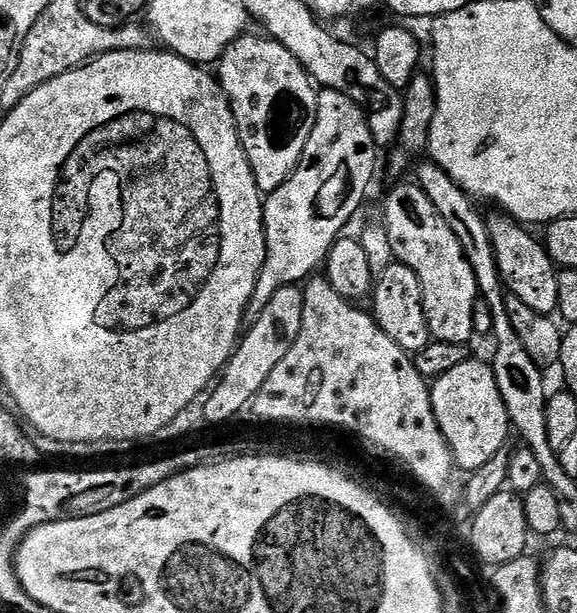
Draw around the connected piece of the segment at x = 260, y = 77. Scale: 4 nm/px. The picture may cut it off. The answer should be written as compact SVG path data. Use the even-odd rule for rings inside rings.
M244 36L232 42L217 63L217 77L231 105L235 131L239 134L239 143L251 165L257 188L260 195L266 196L289 180L301 160L301 152L307 143L307 131L311 129L313 121L317 90L302 64L281 43L267 36L262 37Z

